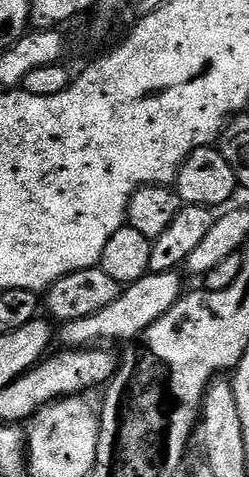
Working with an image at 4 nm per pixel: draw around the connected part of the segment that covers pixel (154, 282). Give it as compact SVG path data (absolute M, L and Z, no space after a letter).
M175 270L161 274L149 272L143 274L138 281L127 283L121 289L118 300L114 300L114 304L107 308L102 308L102 312L94 312L94 316L82 316L82 320L63 323L58 330L59 345L70 350L86 350L101 344L112 344L108 342L135 343L143 330L162 320L162 316L166 316L166 312L170 312L170 308L178 304L185 289L180 276Z

